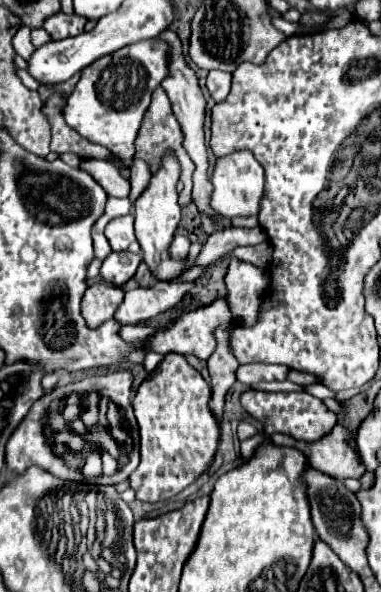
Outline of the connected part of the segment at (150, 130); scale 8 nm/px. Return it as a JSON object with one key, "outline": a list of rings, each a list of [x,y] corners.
{"outline":[[[157,88],[157,90],[153,92],[151,106],[149,106],[149,110],[147,110],[147,114],[145,114],[145,118],[143,118],[141,128],[139,128],[139,136],[137,136],[137,140],[135,140],[135,148],[137,148],[137,156],[143,158],[143,160],[147,160],[147,162],[151,164],[151,170],[153,170],[153,172],[157,170],[163,152],[165,152],[167,148],[175,150],[175,154],[177,154],[177,158],[179,158],[179,162],[181,162],[181,180],[183,180],[183,184],[185,184],[185,190],[183,190],[181,196],[179,196],[179,204],[185,206],[185,204],[189,204],[189,200],[191,200],[191,184],[193,184],[193,182],[191,182],[191,158],[189,158],[187,152],[183,150],[183,136],[181,136],[181,132],[175,132],[175,130],[181,130],[181,126],[177,124],[177,118],[175,118],[175,114],[173,114],[173,110],[171,110],[171,102],[169,102],[165,90],[163,90],[163,88]]]}

